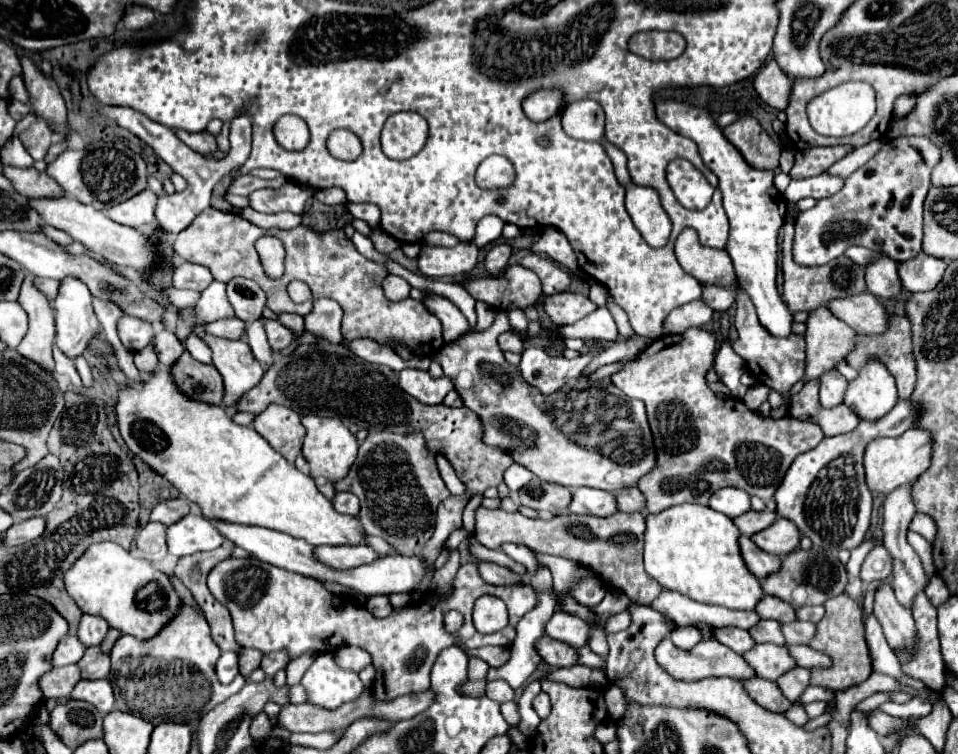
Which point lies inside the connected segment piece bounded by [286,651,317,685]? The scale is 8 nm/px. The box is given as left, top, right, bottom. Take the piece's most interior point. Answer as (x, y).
(294, 671)

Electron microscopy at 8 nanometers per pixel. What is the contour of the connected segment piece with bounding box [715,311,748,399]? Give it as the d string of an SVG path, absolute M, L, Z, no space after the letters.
M727 311L721 313L721 335L723 335L723 345L717 351L715 357L715 372L730 390L731 396L743 399L747 392L747 387L741 385L740 378L747 371L745 361L737 357L729 345L729 315Z

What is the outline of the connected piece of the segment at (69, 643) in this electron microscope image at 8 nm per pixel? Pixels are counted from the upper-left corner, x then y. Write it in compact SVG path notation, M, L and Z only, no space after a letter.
M71 631L67 633L67 637L63 637L63 641L59 643L59 647L55 649L55 657L53 657L53 667L63 667L63 665L73 665L73 663L79 663L83 653L85 653L85 645L77 639L77 633L75 637L71 635Z

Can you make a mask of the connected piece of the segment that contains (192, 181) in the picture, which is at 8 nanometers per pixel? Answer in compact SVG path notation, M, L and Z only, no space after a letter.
M101 107L99 111L103 115L107 115L109 119L117 121L121 127L131 131L139 139L143 139L175 173L179 173L181 177L187 179L187 189L185 191L173 193L173 195L163 195L158 198L155 217L157 217L157 223L163 225L163 229L167 233L179 233L187 225L191 225L191 219L195 219L201 211L205 211L211 205L211 191L213 191L215 183L221 181L225 175L229 175L235 167L243 165L247 161L249 153L251 153L251 115L247 115L247 113L239 113L237 117L231 119L233 145L231 145L227 157L215 159L215 157L205 157L201 153L195 153L191 147L187 147L183 141L179 141L175 131L171 131L171 129L151 121L149 117L143 117L135 109L127 109L127 107Z

